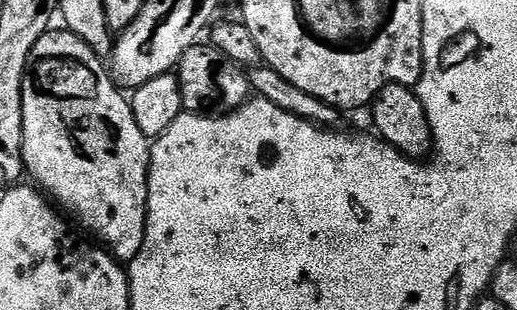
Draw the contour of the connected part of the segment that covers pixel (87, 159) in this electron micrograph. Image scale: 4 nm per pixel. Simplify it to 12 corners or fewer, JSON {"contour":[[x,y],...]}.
{"contour":[[45,32],[22,166],[119,262],[146,233],[151,141],[103,57]]}

